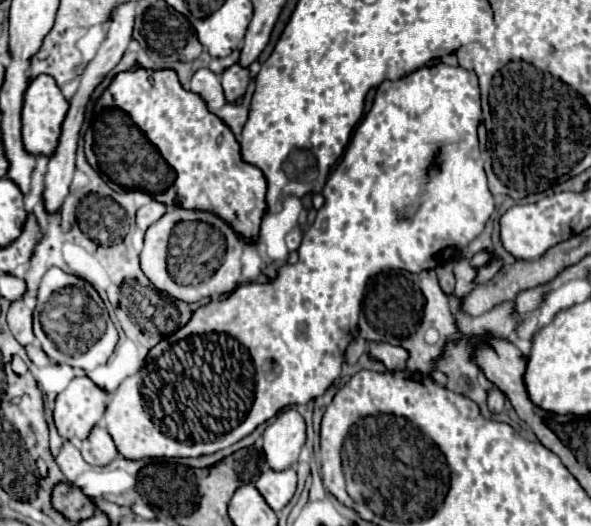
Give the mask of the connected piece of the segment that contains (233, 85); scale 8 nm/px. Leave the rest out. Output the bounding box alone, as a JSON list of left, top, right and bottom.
[221,63,249,103]

